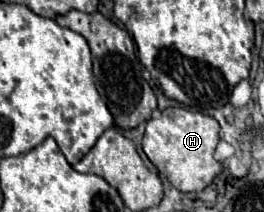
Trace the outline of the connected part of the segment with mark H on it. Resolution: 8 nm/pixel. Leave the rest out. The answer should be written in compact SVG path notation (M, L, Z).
M189 106L166 108L158 118L146 122L142 150L158 172L180 192L202 192L222 170L214 160L214 148L220 140L220 124L200 110Z

